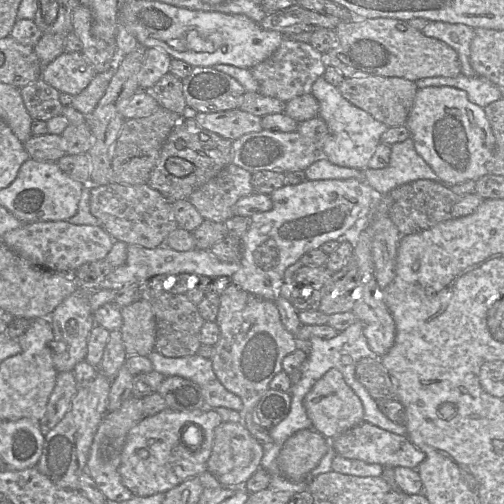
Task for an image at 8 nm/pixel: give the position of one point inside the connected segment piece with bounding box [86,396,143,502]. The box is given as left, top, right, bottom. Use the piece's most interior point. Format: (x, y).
(103, 461)

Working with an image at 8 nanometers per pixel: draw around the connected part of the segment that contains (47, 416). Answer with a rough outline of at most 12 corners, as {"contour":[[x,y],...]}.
{"contour":[[72,371],[57,373],[39,429],[45,436],[77,392]]}

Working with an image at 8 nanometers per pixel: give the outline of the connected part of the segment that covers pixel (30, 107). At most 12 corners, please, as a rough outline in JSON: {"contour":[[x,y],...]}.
{"contour":[[41,78],[20,88],[32,119],[62,114],[60,92]]}

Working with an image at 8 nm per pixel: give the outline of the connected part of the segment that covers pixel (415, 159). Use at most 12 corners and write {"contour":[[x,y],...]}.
{"contour":[[411,137],[391,146],[389,165],[362,170],[376,195],[428,179],[441,182]]}

